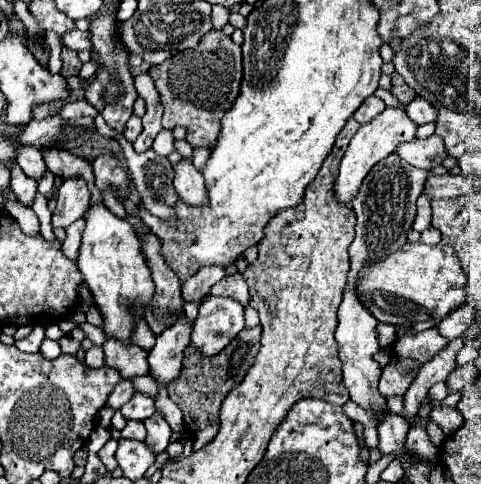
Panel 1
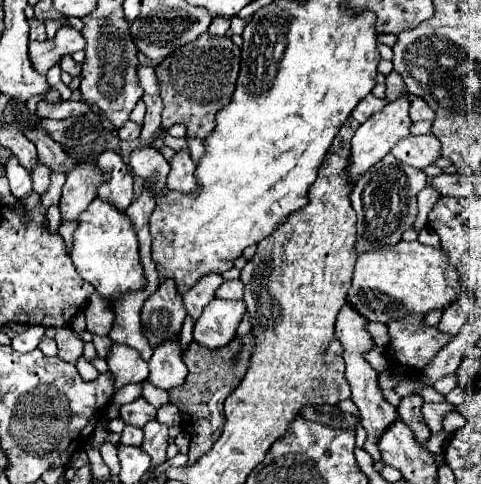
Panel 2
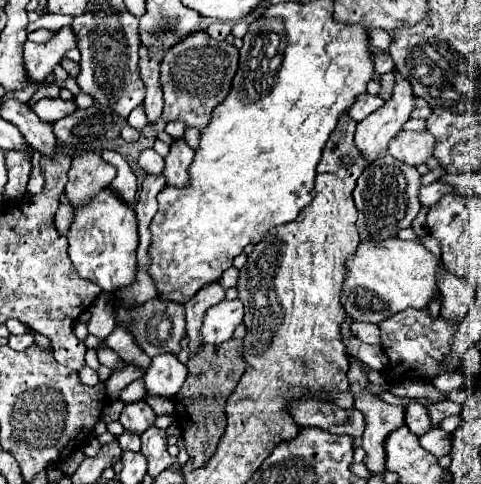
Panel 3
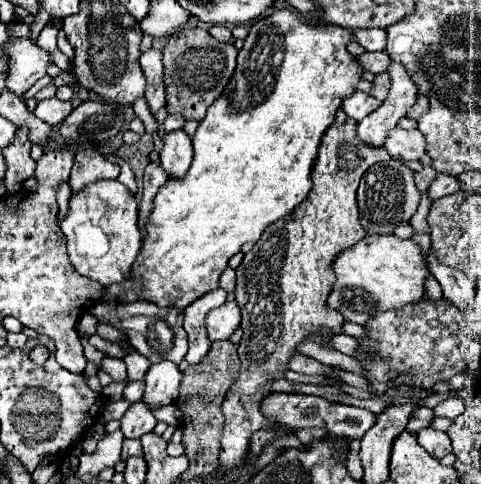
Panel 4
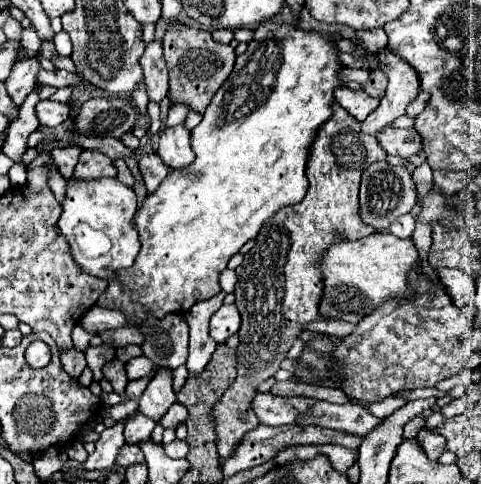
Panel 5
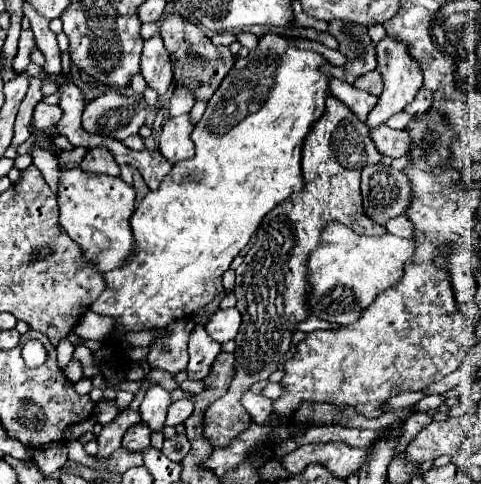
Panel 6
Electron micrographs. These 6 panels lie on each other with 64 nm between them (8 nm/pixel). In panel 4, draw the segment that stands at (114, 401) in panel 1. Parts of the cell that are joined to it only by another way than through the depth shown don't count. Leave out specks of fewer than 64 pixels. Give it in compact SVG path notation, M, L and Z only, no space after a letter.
M138 380L138 382L126 382L126 388L124 388L124 398L128 402L140 402L140 396L144 394L144 380Z

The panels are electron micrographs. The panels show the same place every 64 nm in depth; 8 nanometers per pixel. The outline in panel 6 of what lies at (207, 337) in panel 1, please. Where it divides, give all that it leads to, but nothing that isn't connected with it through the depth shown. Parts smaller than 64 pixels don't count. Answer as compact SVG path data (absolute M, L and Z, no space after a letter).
M236 308L218 310L206 324L206 332L220 344L234 340L240 328L240 312Z

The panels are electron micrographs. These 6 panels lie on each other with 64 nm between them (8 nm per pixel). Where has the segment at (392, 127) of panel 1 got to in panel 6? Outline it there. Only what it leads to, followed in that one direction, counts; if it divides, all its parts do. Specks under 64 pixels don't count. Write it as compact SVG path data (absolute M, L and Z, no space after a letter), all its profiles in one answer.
M384 36L378 44L376 44L376 52L378 52L378 66L376 70L382 74L382 82L384 82L384 90L382 94L378 96L378 102L376 106L370 110L368 114L368 120L366 120L366 126L368 128L374 128L378 124L384 124L392 114L400 112L414 96L416 92L420 90L422 86L422 68L420 64L412 58L410 54L410 48L406 44L402 44L400 40L394 40L392 36Z

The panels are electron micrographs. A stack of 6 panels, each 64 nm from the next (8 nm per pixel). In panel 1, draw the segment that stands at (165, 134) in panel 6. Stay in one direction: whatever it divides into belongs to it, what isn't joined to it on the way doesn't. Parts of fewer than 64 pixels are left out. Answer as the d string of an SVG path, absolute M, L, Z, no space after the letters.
M180 160L174 166L174 190L178 192L178 196L192 204L192 206L202 206L206 204L206 186L204 186L204 178L200 176L200 172L194 168L192 160Z

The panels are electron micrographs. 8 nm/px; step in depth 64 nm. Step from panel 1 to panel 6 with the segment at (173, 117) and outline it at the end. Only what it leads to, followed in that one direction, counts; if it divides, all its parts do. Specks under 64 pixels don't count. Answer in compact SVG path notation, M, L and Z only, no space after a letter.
M170 12L160 26L160 34L164 38L164 46L170 52L172 64L174 64L174 78L176 84L184 84L188 88L194 90L196 100L210 100L210 96L216 92L216 88L220 86L222 78L230 72L230 68L234 66L234 58L230 54L228 48L224 46L214 46L210 42L210 38L202 32L200 26L188 22L184 16L180 16L178 12Z

